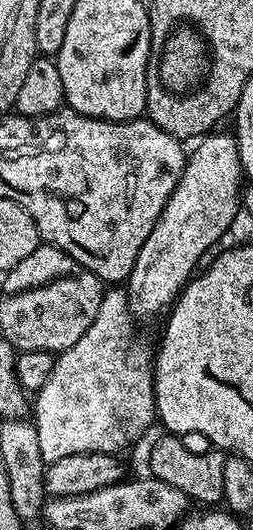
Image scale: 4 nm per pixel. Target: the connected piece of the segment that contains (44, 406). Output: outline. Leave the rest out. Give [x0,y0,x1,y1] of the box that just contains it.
[32,286,155,465]

